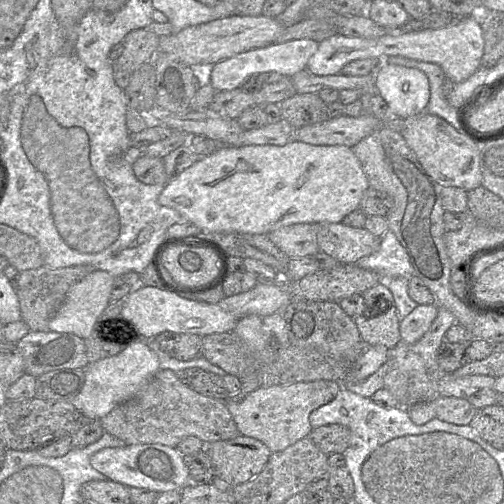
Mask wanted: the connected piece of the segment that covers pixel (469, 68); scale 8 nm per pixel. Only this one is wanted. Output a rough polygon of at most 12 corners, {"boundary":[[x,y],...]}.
{"boundary":[[480,17],[376,38],[335,34],[306,70],[341,73],[358,59],[437,64],[454,83],[481,66]]}

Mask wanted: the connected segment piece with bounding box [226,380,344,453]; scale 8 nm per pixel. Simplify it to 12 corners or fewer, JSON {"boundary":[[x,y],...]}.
{"boundary":[[332,380],[260,386],[226,403],[273,453],[308,437]]}

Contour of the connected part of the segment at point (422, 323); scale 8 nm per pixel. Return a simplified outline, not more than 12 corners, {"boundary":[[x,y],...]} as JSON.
{"boundary":[[419,304],[400,318],[401,341],[417,342],[437,313],[435,304]]}

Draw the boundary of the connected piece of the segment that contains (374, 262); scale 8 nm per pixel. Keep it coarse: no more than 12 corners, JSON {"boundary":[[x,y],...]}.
{"boundary":[[390,230],[375,253],[354,264],[383,279],[414,275],[406,250]]}

